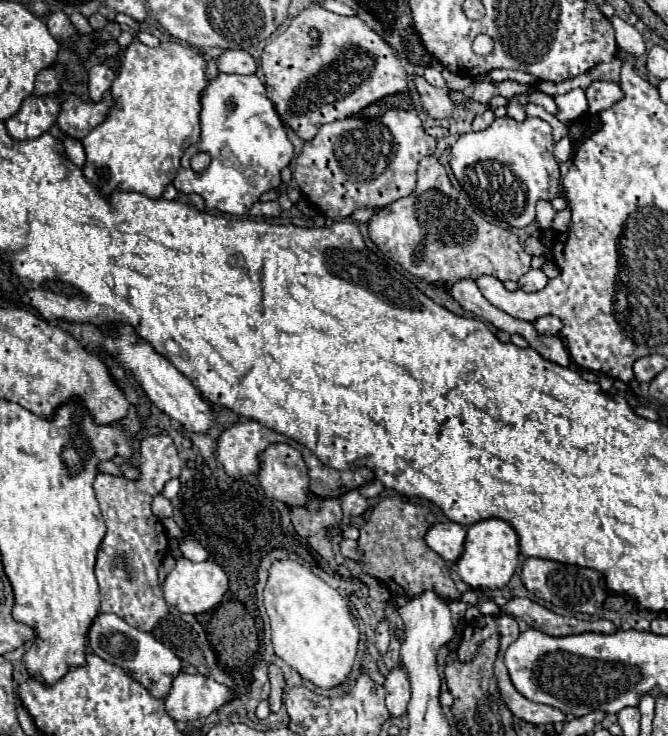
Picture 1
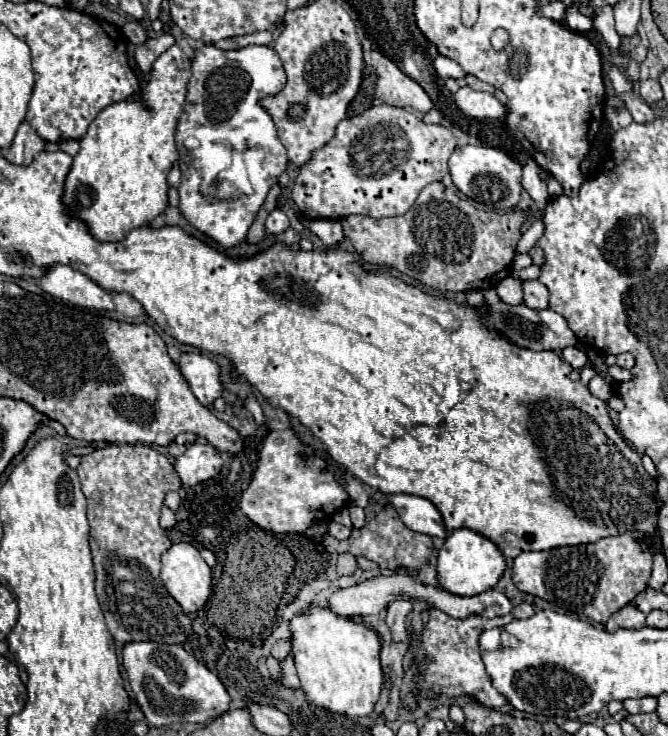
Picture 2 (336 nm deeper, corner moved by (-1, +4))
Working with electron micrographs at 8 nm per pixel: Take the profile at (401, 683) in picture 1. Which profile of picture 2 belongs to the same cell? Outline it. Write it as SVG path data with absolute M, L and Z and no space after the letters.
M394 601L388 605L388 617L386 617L386 625L392 631L392 641L404 641L408 637L406 633L406 615L412 611L412 603L410 601Z

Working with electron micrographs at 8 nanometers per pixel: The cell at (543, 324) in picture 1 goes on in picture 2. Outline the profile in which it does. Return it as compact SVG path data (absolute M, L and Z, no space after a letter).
M494 289L484 291L484 299L486 305L490 305L490 317L488 317L488 325L498 329L500 333L506 333L510 337L510 341L514 341L520 347L532 349L532 351L542 351L542 349L564 349L568 345L576 345L576 337L572 333L572 329L568 327L566 319L552 311L552 309L530 309L526 305L506 305L502 301L498 301L498 295Z

